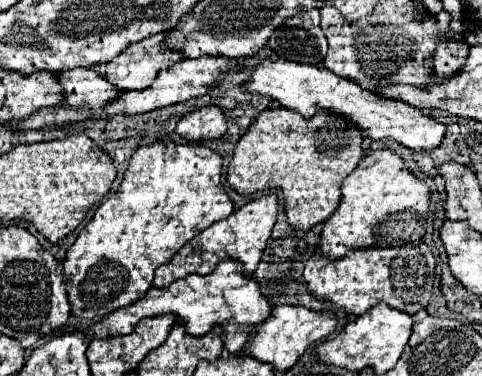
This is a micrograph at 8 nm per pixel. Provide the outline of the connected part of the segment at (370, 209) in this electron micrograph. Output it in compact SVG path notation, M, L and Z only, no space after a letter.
M377 150L367 154L359 166L343 180L341 186L341 204L339 208L323 222L321 232L321 252L329 258L341 258L351 248L365 248L365 246L403 246L407 242L421 242L425 236L425 226L429 222L429 206L431 206L431 190L429 186L419 180L401 160L399 154L393 150Z

